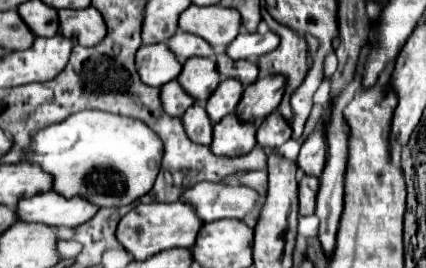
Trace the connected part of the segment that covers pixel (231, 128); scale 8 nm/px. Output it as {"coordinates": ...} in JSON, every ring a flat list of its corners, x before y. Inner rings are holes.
{"coordinates":[[236,114,220,120,214,126,214,138,210,144,212,154,216,156,242,156,256,146,256,128,240,126]]}

